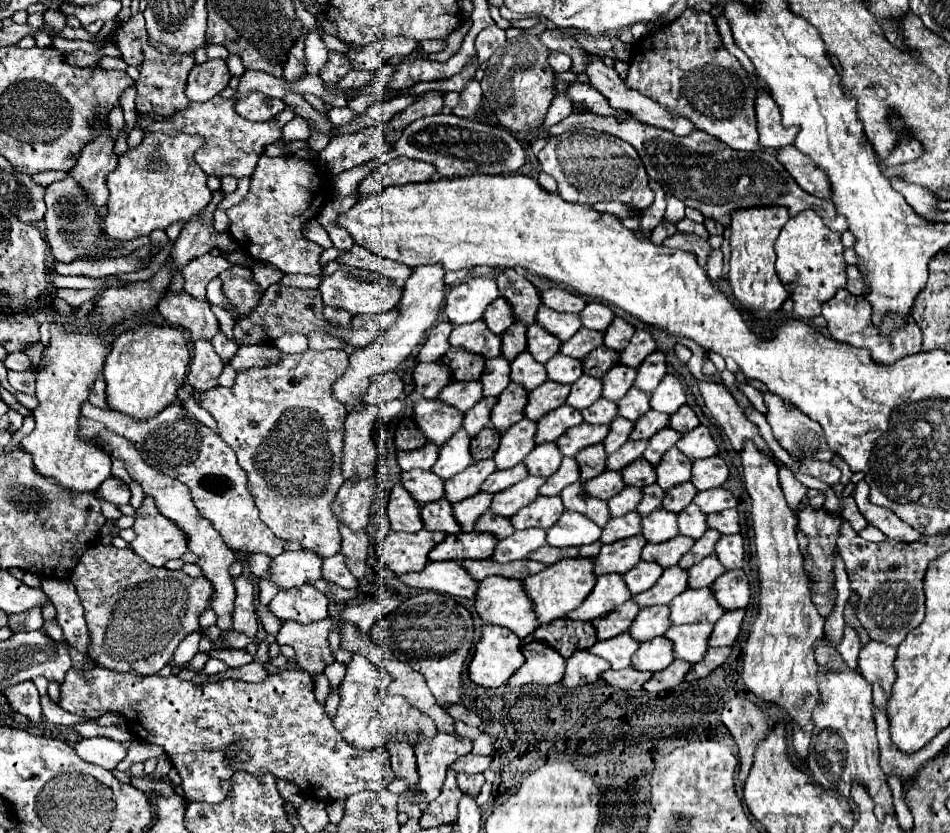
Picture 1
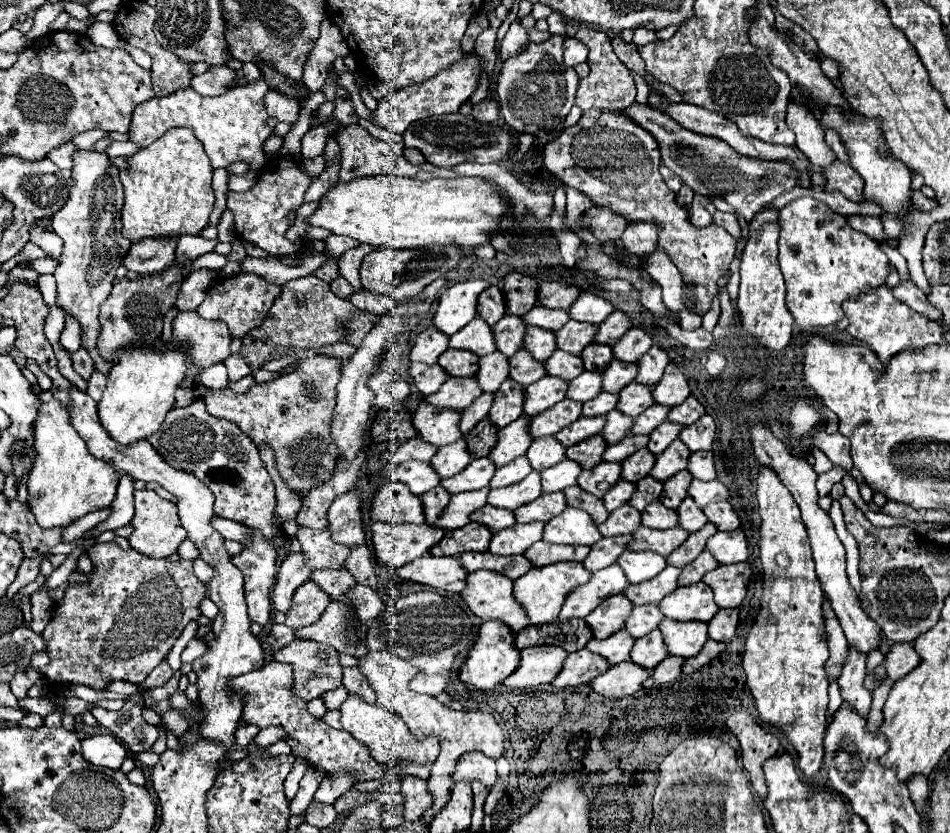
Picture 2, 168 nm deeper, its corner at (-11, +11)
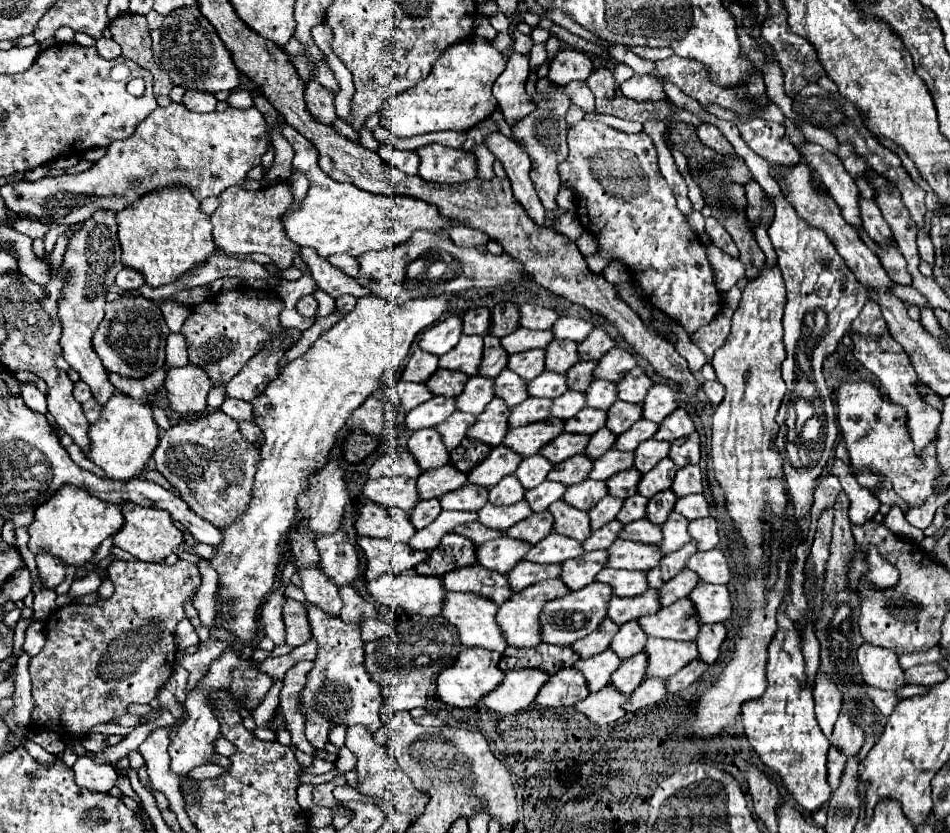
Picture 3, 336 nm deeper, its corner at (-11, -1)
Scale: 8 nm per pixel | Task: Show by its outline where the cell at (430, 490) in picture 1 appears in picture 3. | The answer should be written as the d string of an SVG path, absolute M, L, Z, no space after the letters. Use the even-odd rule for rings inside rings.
M409 477L369 479L363 485L363 495L369 497L369 501L383 503L387 507L399 507L407 513L421 501L417 493L417 481Z

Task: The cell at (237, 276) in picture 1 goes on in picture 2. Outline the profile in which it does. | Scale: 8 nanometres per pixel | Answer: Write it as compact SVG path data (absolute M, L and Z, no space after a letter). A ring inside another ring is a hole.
M239 273L239 275L233 275L233 277L219 277L207 291L207 299L195 309L203 319L219 319L219 321L225 321L227 327L229 327L229 333L231 337L237 337L237 339L243 339L245 333L249 333L251 329L259 327L271 305L275 303L275 299L279 297L281 293L281 287L275 285L275 283L269 283L265 281L263 277L259 275L253 275L253 273Z

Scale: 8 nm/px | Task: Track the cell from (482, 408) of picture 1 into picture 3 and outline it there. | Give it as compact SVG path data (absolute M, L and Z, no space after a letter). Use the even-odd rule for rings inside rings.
M455 411L447 421L443 421L443 425L437 425L443 443L447 445L449 451L453 451L467 435L467 429L475 423L475 415L471 413L463 413L463 411Z

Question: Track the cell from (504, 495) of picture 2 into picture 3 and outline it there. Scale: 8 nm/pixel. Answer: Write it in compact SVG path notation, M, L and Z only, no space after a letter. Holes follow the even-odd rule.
M527 499L515 503L515 505L491 505L487 503L483 509L479 509L479 521L491 529L497 531L507 531L511 525L527 519L529 515L533 515Z

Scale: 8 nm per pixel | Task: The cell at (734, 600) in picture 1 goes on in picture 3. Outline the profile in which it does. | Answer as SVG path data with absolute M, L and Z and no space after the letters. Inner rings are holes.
M699 583L689 599L695 603L699 619L703 623L723 623L731 617L731 595L727 585L713 585L713 583Z

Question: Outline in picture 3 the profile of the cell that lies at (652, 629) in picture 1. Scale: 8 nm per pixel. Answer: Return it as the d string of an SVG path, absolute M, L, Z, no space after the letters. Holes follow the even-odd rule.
M629 621L613 637L611 649L621 659L629 659L629 657L637 655L639 651L643 651L645 649L645 643L647 643L647 633L639 627L639 621Z

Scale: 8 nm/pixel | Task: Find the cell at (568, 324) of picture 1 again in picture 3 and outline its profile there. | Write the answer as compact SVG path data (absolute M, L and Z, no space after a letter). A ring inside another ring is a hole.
M519 327L515 333L503 337L501 345L509 355L513 355L513 353L529 351L529 349L535 349L535 347L545 349L551 341L553 341L553 331L539 331L539 329Z

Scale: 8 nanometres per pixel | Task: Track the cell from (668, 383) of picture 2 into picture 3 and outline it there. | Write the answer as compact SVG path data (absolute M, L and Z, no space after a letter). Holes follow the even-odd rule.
M667 383L653 385L651 393L647 393L647 399L643 401L643 417L655 423L661 423L675 409L679 409L679 405L675 401L673 389Z

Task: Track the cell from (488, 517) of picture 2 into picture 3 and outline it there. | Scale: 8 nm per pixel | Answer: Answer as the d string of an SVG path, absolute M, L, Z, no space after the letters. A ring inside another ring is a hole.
M479 521L459 525L459 527L455 527L455 533L463 535L463 537L469 537L475 545L481 545L481 543L485 543L485 541L491 541L491 539L497 539L497 537L501 537L501 535L503 535L503 531L489 529L489 527L481 525Z

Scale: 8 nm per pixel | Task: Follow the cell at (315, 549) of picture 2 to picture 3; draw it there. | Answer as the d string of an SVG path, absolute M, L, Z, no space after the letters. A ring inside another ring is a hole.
M319 563L301 567L297 573L301 577L301 589L305 593L305 599L309 603L317 603L331 615L339 615L343 607L343 601L339 597L339 587L323 573Z

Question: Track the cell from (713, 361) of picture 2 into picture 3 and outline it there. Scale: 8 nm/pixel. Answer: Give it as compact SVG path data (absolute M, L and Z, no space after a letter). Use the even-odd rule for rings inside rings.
M715 379L715 381L703 381L703 389L705 389L705 395L709 397L711 403L719 403L725 395L725 387Z

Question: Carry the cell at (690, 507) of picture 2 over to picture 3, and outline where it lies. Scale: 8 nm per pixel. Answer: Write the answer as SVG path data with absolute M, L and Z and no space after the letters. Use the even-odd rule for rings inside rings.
M675 511L669 515L669 519L663 523L665 539L661 543L661 549L663 549L665 555L681 549L683 545L687 545L691 541L691 535L689 535L687 527L689 527L689 521L683 515L679 515Z

